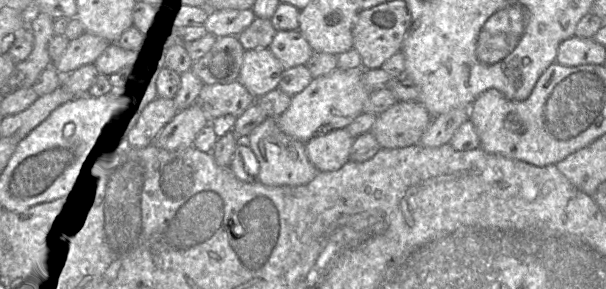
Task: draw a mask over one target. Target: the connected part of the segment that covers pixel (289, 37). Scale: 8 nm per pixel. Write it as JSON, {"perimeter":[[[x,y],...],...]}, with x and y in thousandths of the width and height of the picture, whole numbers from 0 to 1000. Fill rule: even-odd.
{"perimeter":[[[493,104],[457,107],[442,166],[469,242],[503,225],[518,183]]]}

